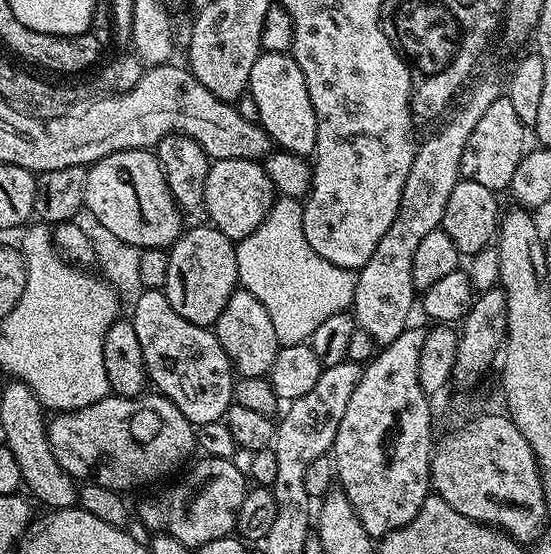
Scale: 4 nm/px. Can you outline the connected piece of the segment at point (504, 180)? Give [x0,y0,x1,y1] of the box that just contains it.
[459,97,528,193]

